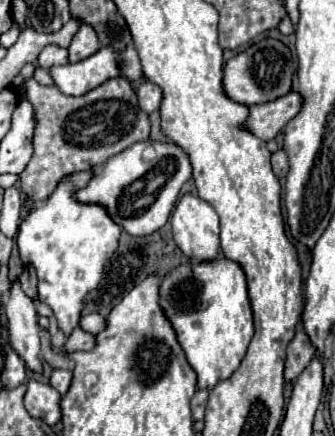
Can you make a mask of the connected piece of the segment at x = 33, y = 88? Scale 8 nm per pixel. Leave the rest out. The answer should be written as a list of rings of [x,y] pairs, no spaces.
[[[123,76],[111,78],[83,96],[67,96],[55,86],[37,84],[37,80],[33,78],[25,82],[25,92],[27,92],[29,102],[35,108],[37,126],[35,126],[35,136],[33,136],[35,152],[29,164],[25,166],[25,170],[21,172],[21,192],[25,192],[33,202],[45,202],[55,190],[57,182],[65,178],[67,174],[77,172],[77,170],[87,170],[87,168],[101,168],[111,156],[149,138],[149,116],[143,110],[139,110],[137,96],[129,80]]]

